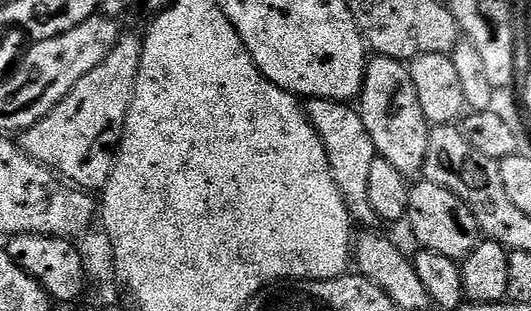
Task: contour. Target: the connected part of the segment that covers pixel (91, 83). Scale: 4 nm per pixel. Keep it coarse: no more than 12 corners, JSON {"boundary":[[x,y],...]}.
{"boundary":[[140,35],[117,44],[39,123],[24,152],[104,189],[133,100]]}

